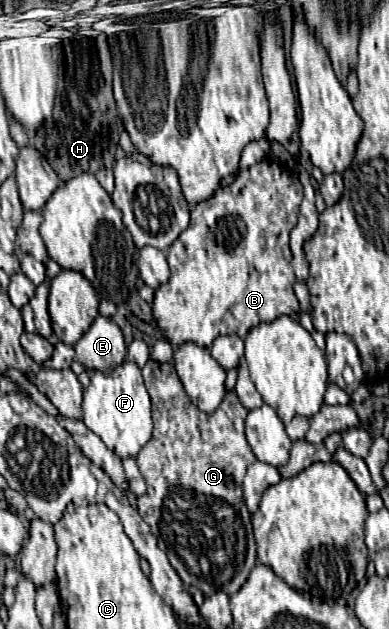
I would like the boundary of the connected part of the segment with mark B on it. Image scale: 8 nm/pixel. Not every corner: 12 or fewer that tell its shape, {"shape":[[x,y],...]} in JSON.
{"shape":[[260,161],[190,211],[154,319],[210,347],[298,313],[304,189]]}

